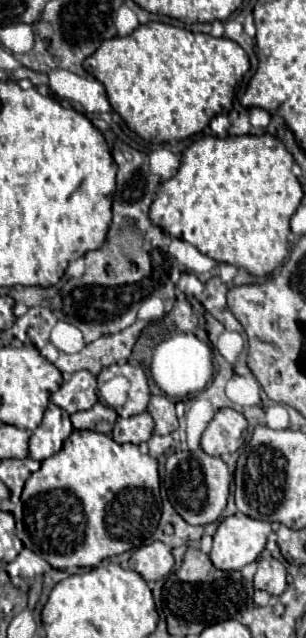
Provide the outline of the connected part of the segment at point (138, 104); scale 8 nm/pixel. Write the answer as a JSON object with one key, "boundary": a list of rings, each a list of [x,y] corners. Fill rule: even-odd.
{"boundary":[[[147,22],[129,36],[115,36],[105,40],[83,62],[83,68],[105,86],[111,108],[121,114],[133,132],[137,132],[147,142],[161,144],[199,134],[209,126],[215,114],[227,114],[233,104],[235,84],[249,70],[249,58],[245,50],[229,38],[195,34],[165,22]]]}

